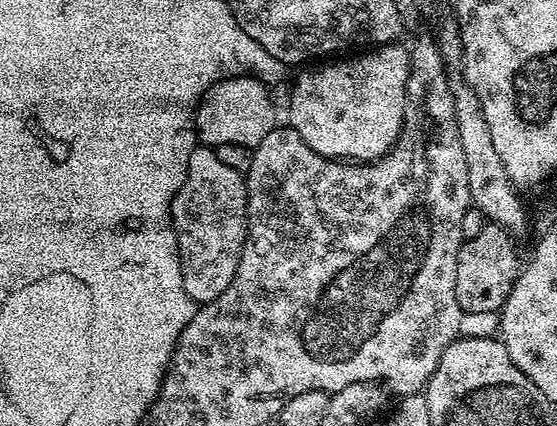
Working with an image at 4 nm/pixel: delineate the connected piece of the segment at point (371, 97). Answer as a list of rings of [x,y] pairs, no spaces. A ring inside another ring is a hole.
[[[395,41],[392,43],[383,43],[381,47],[376,47],[373,49],[366,49],[363,50],[361,53],[355,54],[358,55],[355,57],[355,59],[346,59],[350,57],[342,57],[339,59],[342,59],[339,61],[339,63],[330,63],[334,61],[326,61],[323,63],[326,63],[323,65],[323,67],[314,67],[311,69],[311,71],[302,71],[298,75],[298,80],[294,83],[294,88],[290,91],[290,119],[288,119],[289,126],[294,128],[294,131],[296,133],[300,133],[300,137],[304,141],[304,145],[308,145],[308,149],[312,149],[316,153],[320,153],[324,156],[325,159],[337,159],[339,161],[353,161],[355,163],[368,163],[373,160],[379,159],[382,155],[387,155],[391,149],[394,148],[394,142],[398,140],[399,133],[402,132],[402,122],[404,121],[404,109],[406,108],[406,82],[408,81],[408,73],[410,72],[410,52],[407,50],[407,48],[404,46],[401,47],[401,42]]]

